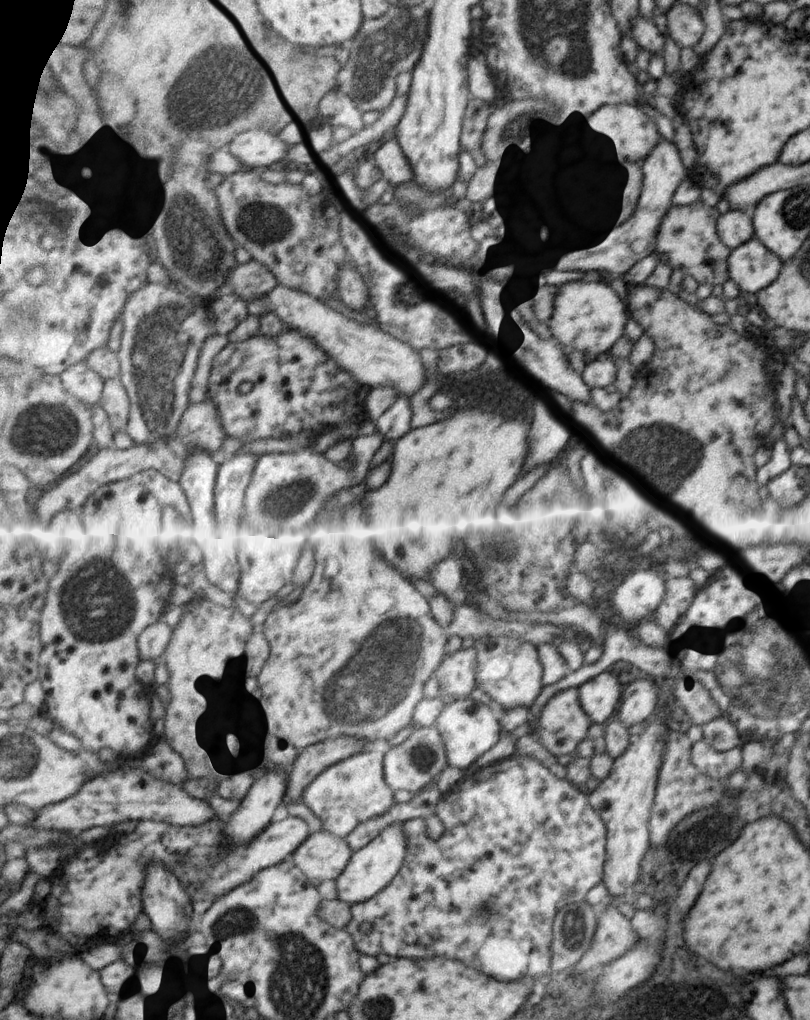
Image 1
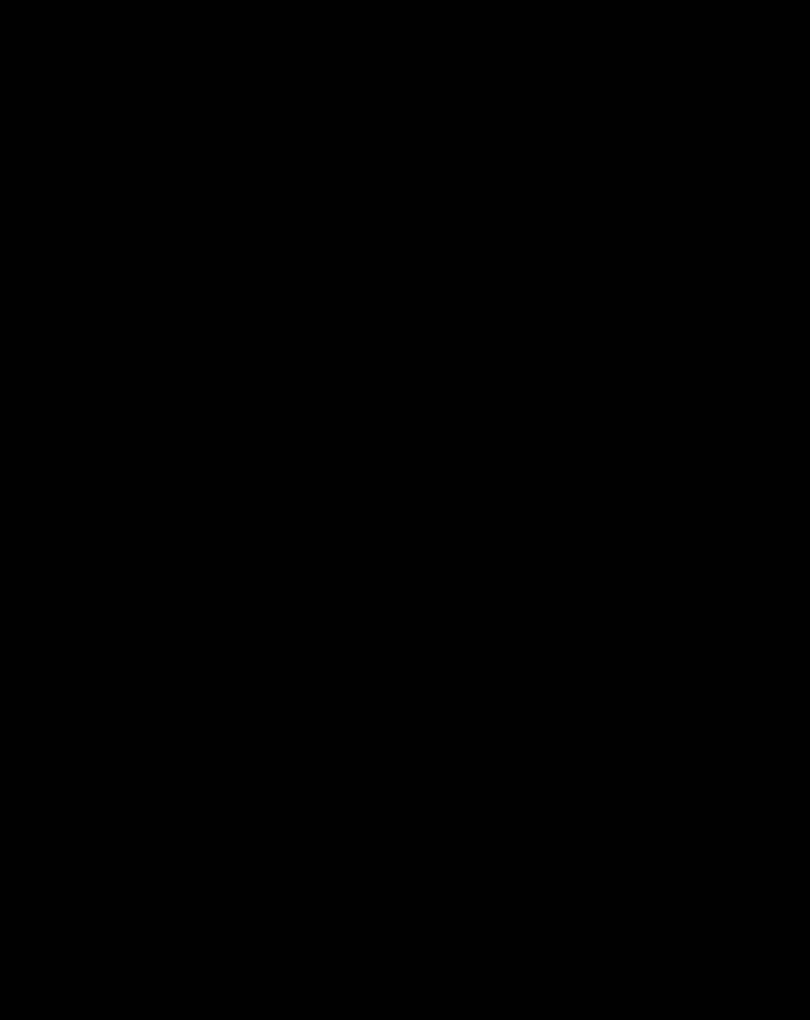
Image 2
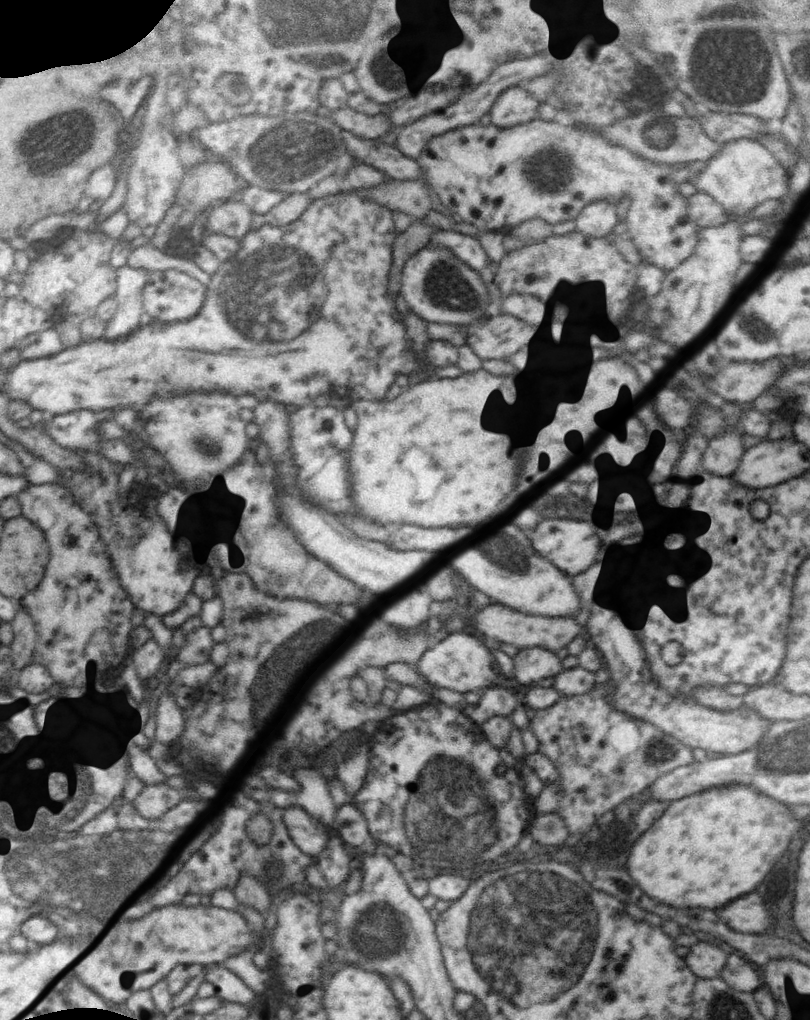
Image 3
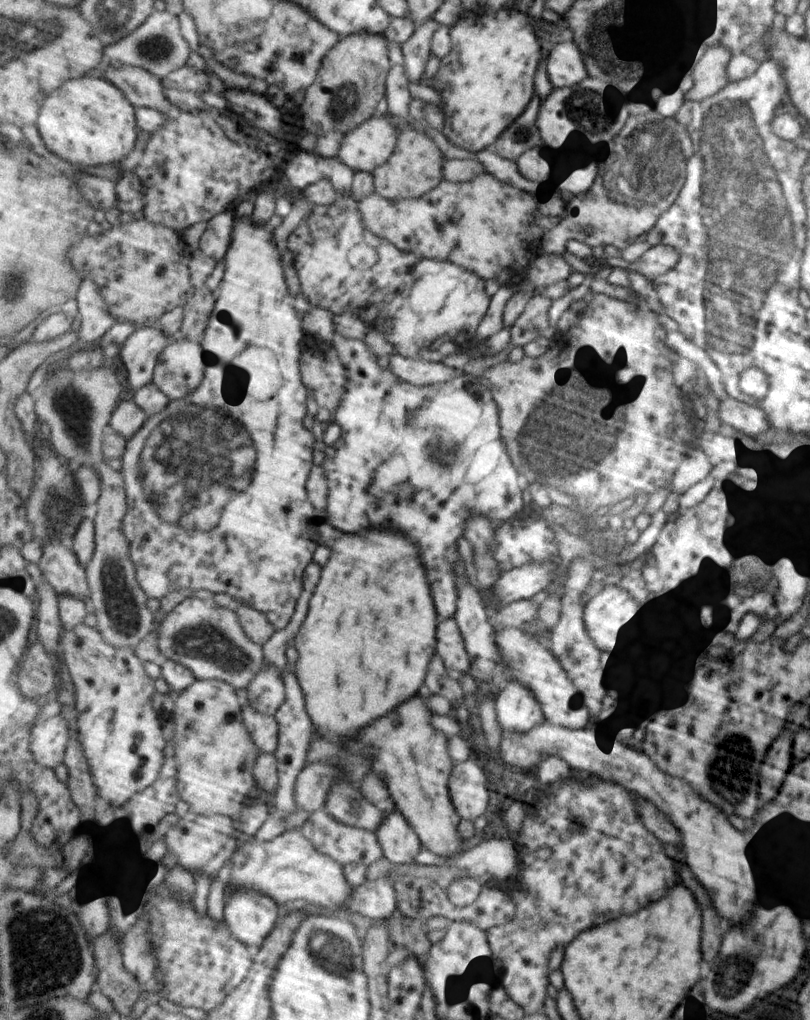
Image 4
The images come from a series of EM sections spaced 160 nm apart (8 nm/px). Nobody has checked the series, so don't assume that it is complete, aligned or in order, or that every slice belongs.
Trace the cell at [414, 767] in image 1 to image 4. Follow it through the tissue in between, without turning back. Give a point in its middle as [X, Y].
[466, 786]

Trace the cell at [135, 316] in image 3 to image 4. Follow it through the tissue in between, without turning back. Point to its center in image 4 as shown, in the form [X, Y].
[138, 353]

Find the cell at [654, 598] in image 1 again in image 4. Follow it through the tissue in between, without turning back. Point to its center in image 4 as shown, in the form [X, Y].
[611, 622]

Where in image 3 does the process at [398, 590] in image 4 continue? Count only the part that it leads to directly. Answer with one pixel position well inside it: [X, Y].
[446, 454]

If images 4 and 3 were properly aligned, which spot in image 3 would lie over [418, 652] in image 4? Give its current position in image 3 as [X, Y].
[504, 484]

